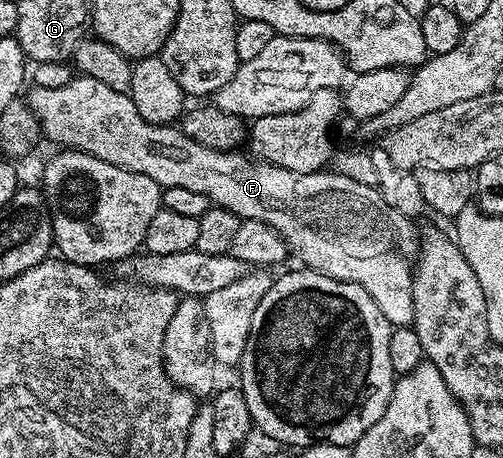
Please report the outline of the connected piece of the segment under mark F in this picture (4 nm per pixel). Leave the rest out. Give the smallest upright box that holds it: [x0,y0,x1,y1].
[27,74,419,327]

